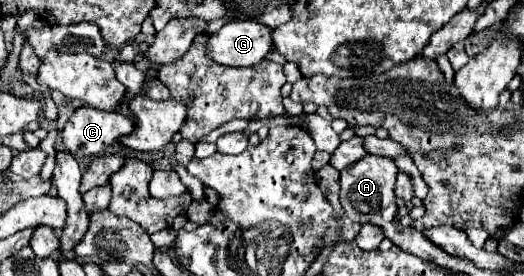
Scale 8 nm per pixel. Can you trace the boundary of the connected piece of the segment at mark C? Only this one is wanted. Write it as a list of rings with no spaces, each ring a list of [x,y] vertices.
[[[81,106],[67,120],[61,136],[65,148],[75,158],[93,158],[131,132],[133,120],[121,112],[99,112],[95,108]]]

